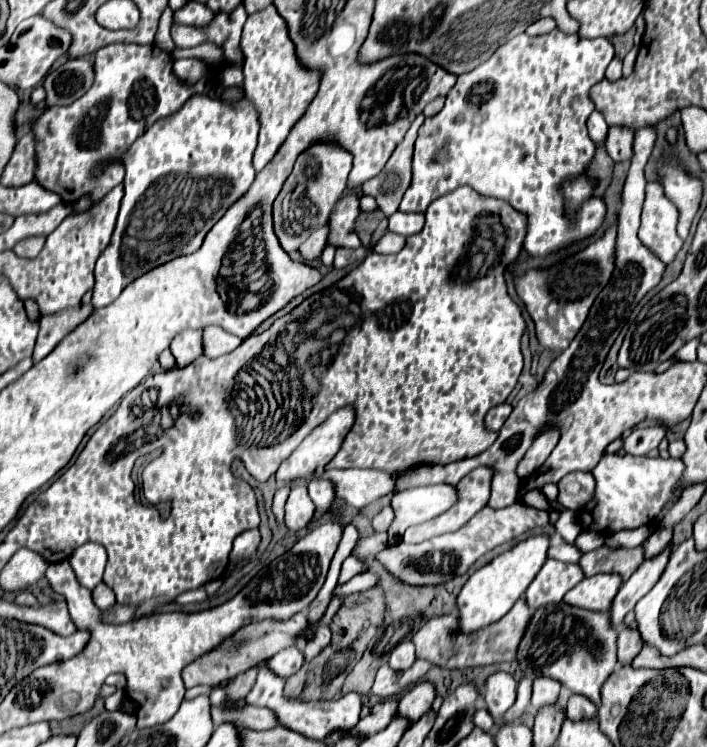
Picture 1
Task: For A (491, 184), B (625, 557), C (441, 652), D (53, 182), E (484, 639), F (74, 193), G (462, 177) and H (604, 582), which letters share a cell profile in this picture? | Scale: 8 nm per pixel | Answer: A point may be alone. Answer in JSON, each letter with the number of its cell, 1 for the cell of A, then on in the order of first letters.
{"A":1,"B":2,"C":3,"D":4,"E":3,"F":4,"G":1,"H":5}

